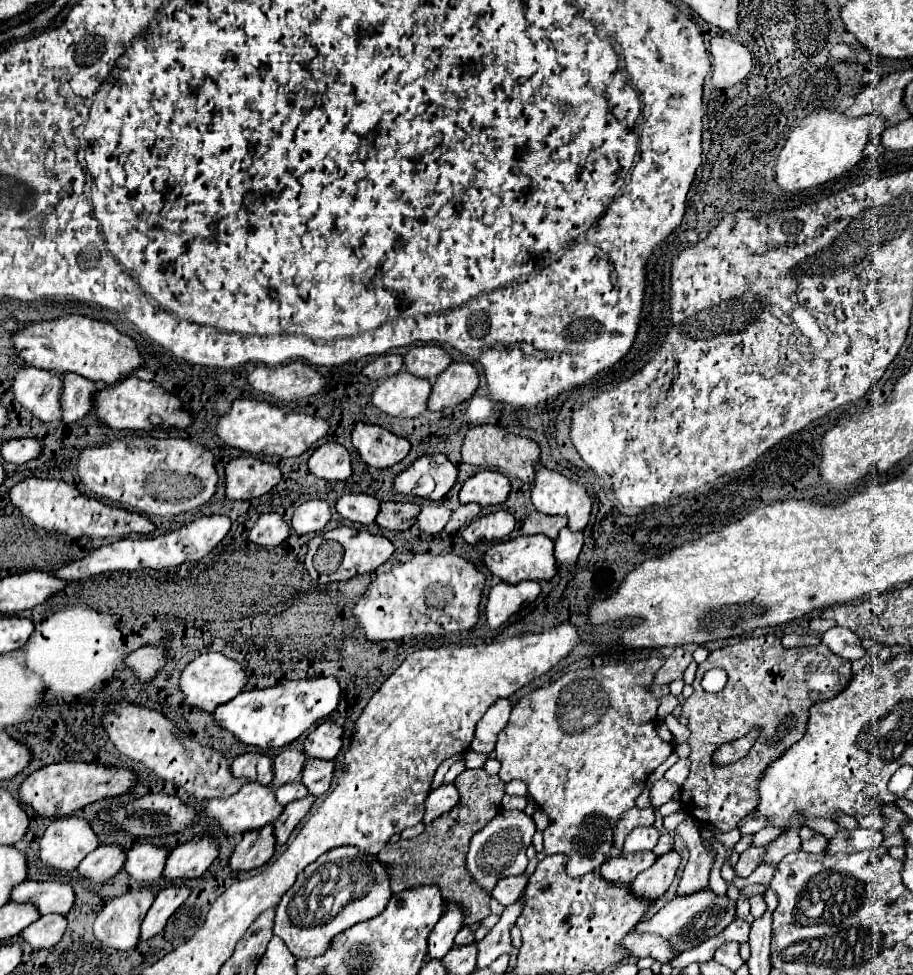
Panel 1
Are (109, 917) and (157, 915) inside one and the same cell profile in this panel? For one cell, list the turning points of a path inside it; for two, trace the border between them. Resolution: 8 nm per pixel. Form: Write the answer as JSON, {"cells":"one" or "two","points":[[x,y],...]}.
{"cells":"two","points":[[139,942],[141,923],[144,921],[144,918],[146,917],[146,914],[148,913],[150,906],[152,906],[152,904],[154,903],[156,893]]}

